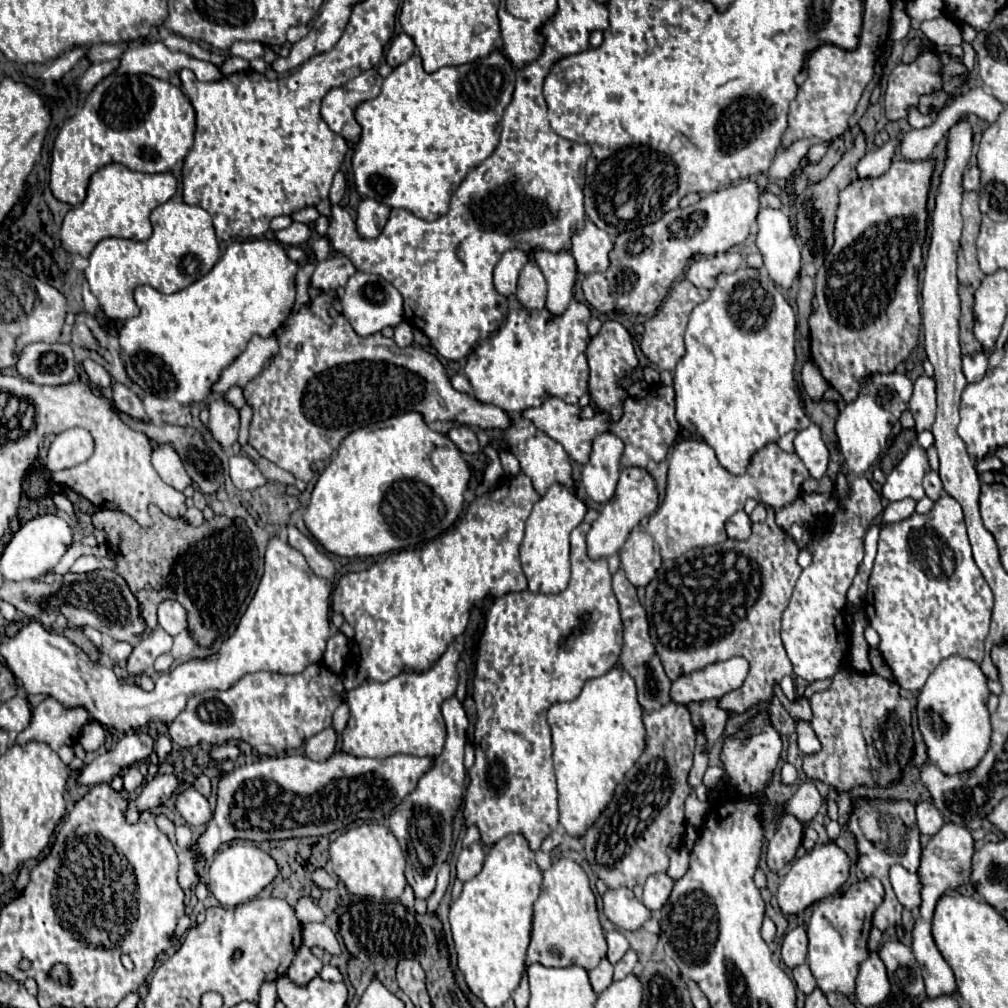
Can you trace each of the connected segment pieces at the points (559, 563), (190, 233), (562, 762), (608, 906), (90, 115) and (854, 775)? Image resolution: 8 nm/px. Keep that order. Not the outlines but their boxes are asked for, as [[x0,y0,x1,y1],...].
[[521,484,587,594],[85,200,221,320],[547,668,645,838],[603,888,651,930],[49,74,195,206],[803,666,913,792]]

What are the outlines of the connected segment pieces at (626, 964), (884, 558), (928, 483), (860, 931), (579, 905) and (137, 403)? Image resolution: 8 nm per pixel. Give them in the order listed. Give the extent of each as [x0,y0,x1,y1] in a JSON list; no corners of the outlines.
[[615,950,637,980],[863,494,993,690],[923,472,943,502],[807,878,885,996],[527,858,607,970],[113,382,149,420]]

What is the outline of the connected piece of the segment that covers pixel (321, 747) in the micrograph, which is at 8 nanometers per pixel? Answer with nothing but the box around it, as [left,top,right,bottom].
[305,728,337,762]

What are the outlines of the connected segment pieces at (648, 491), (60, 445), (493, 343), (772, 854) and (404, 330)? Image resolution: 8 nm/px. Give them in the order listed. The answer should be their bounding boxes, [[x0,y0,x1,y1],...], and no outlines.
[[587,468,659,560],[45,428,93,472],[465,300,591,414],[767,816,803,872],[393,322,413,346]]

